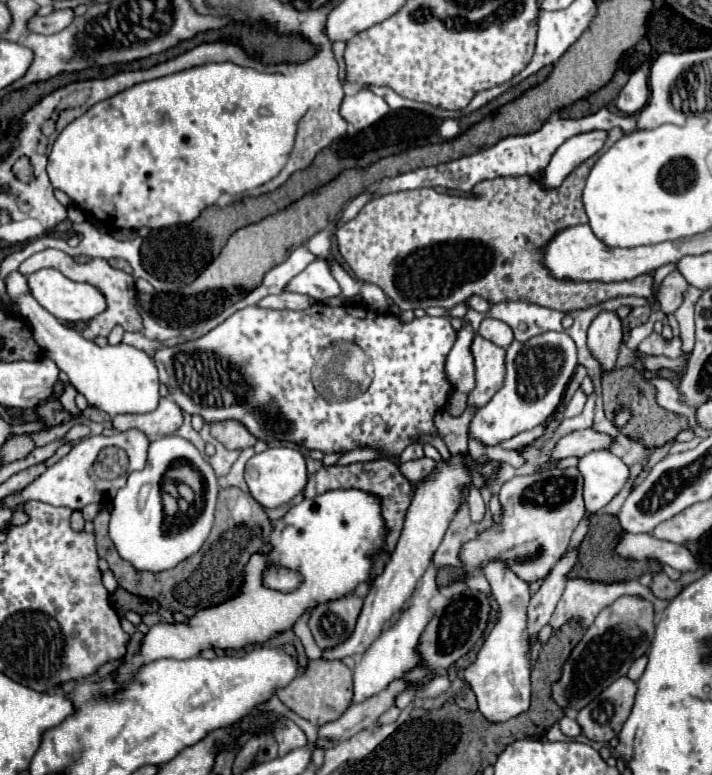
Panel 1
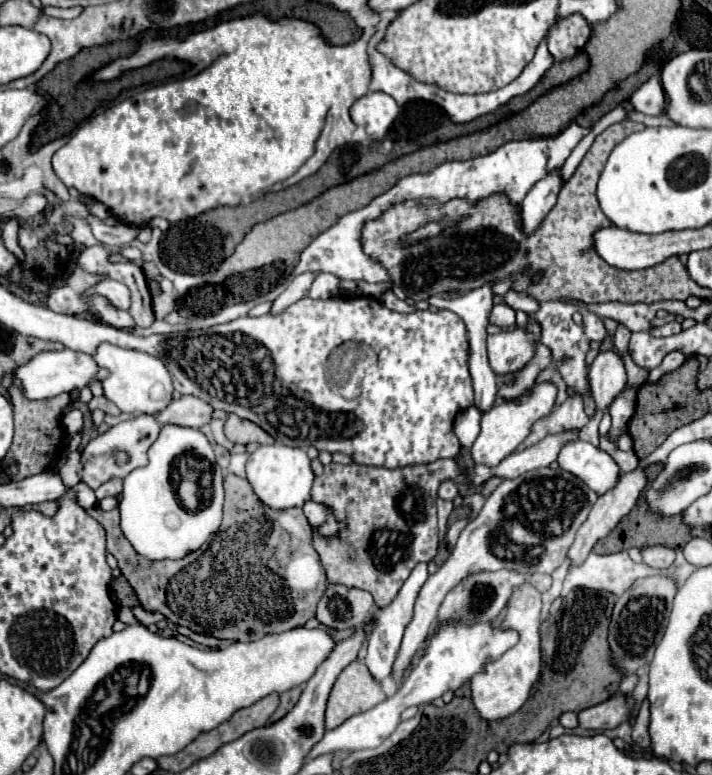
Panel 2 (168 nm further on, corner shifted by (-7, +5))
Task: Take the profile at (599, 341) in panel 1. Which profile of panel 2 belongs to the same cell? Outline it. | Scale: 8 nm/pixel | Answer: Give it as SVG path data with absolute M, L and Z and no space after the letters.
M601 352L589 370L589 384L595 410L607 410L627 384L623 360L615 352Z

